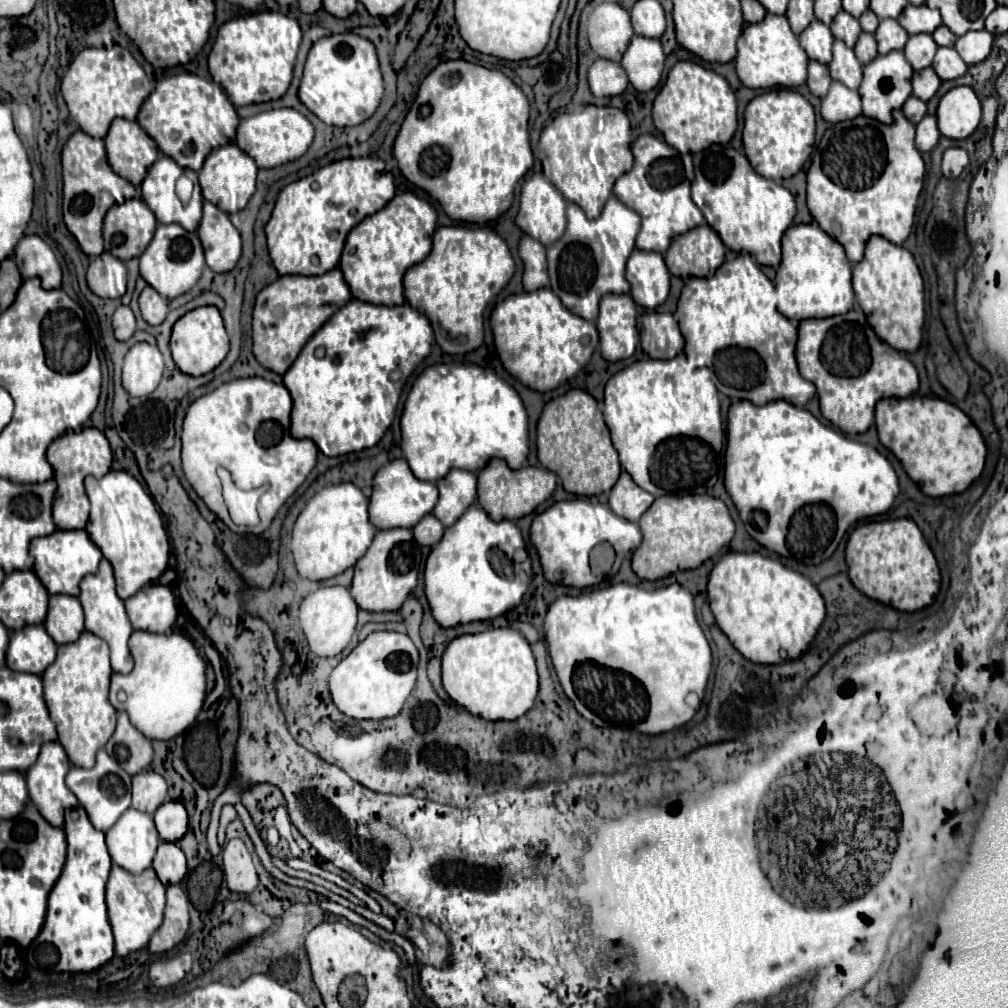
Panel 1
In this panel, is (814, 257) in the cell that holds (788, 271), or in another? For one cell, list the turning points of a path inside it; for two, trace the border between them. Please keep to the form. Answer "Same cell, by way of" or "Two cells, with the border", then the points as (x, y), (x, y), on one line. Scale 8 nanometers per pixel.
Same cell, by way of (801, 269)

